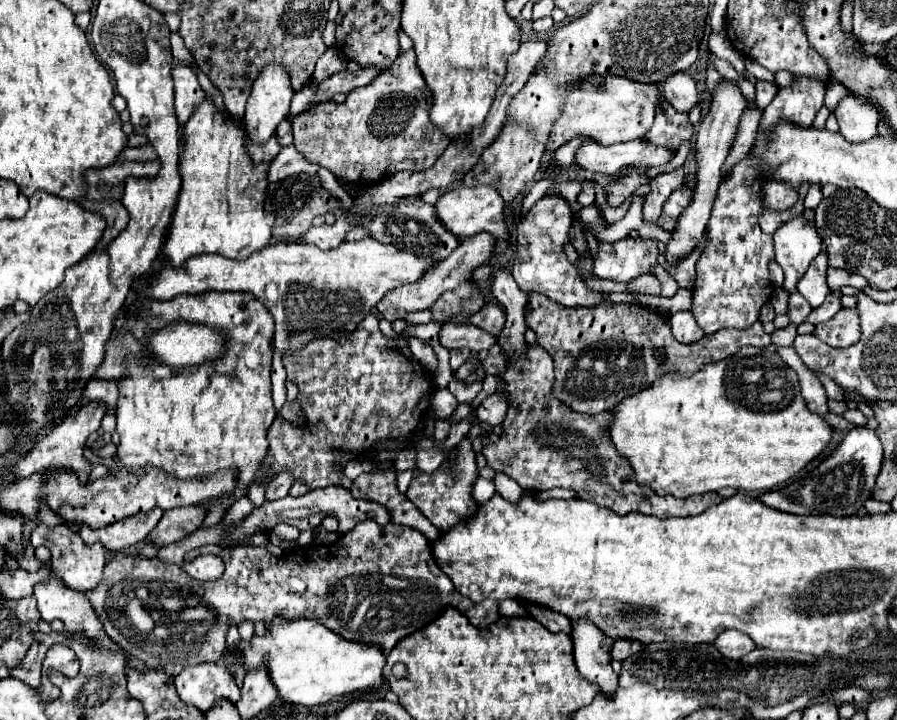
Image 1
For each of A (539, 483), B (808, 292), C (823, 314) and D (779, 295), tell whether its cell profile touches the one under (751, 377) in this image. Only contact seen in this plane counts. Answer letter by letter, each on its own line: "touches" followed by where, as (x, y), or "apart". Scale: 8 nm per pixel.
A: touches (635, 476)
B: apart
C: apart
D: apart

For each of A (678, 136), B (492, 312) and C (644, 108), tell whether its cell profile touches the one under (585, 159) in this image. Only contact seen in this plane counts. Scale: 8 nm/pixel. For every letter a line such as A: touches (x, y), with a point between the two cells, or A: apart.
A: touches (658, 145)
B: apart
C: touches (616, 143)

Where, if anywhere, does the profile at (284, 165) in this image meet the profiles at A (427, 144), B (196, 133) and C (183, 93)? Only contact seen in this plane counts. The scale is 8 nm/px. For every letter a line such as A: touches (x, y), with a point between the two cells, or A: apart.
A: touches (305, 156)
B: touches (267, 174)
C: apart

